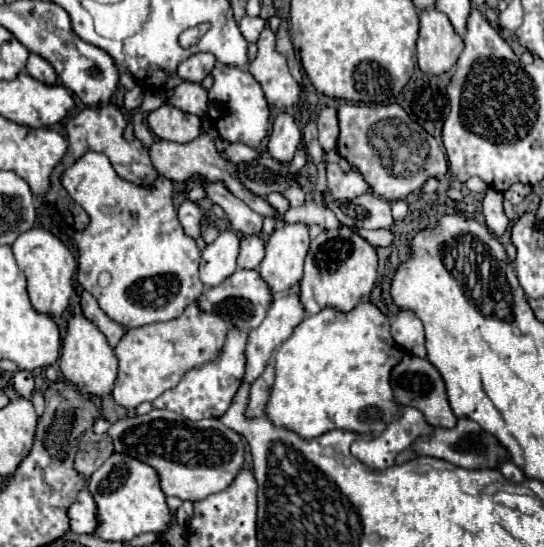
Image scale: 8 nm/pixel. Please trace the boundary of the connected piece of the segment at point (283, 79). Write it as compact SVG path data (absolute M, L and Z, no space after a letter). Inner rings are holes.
M264 28L258 38L258 54L248 66L248 72L262 86L264 96L272 108L292 108L300 100L300 86L292 78L286 58L276 52L276 36L272 30Z

